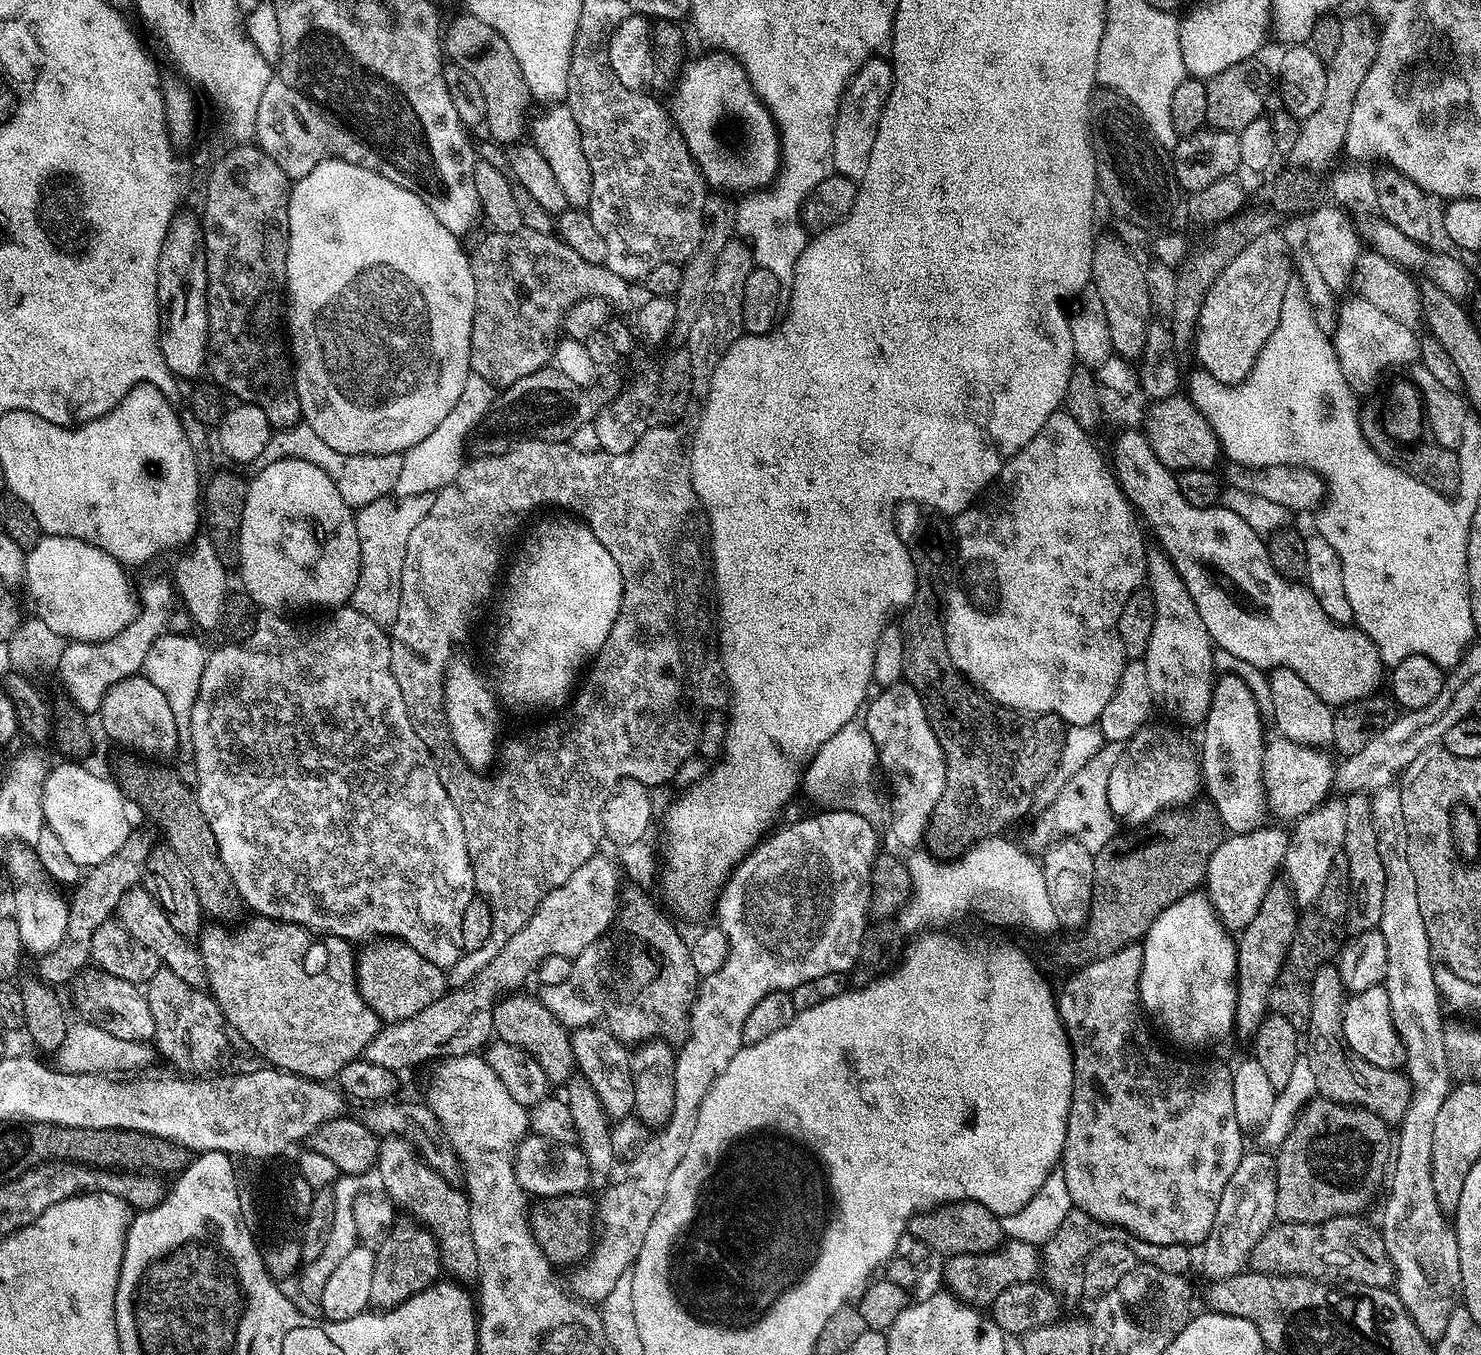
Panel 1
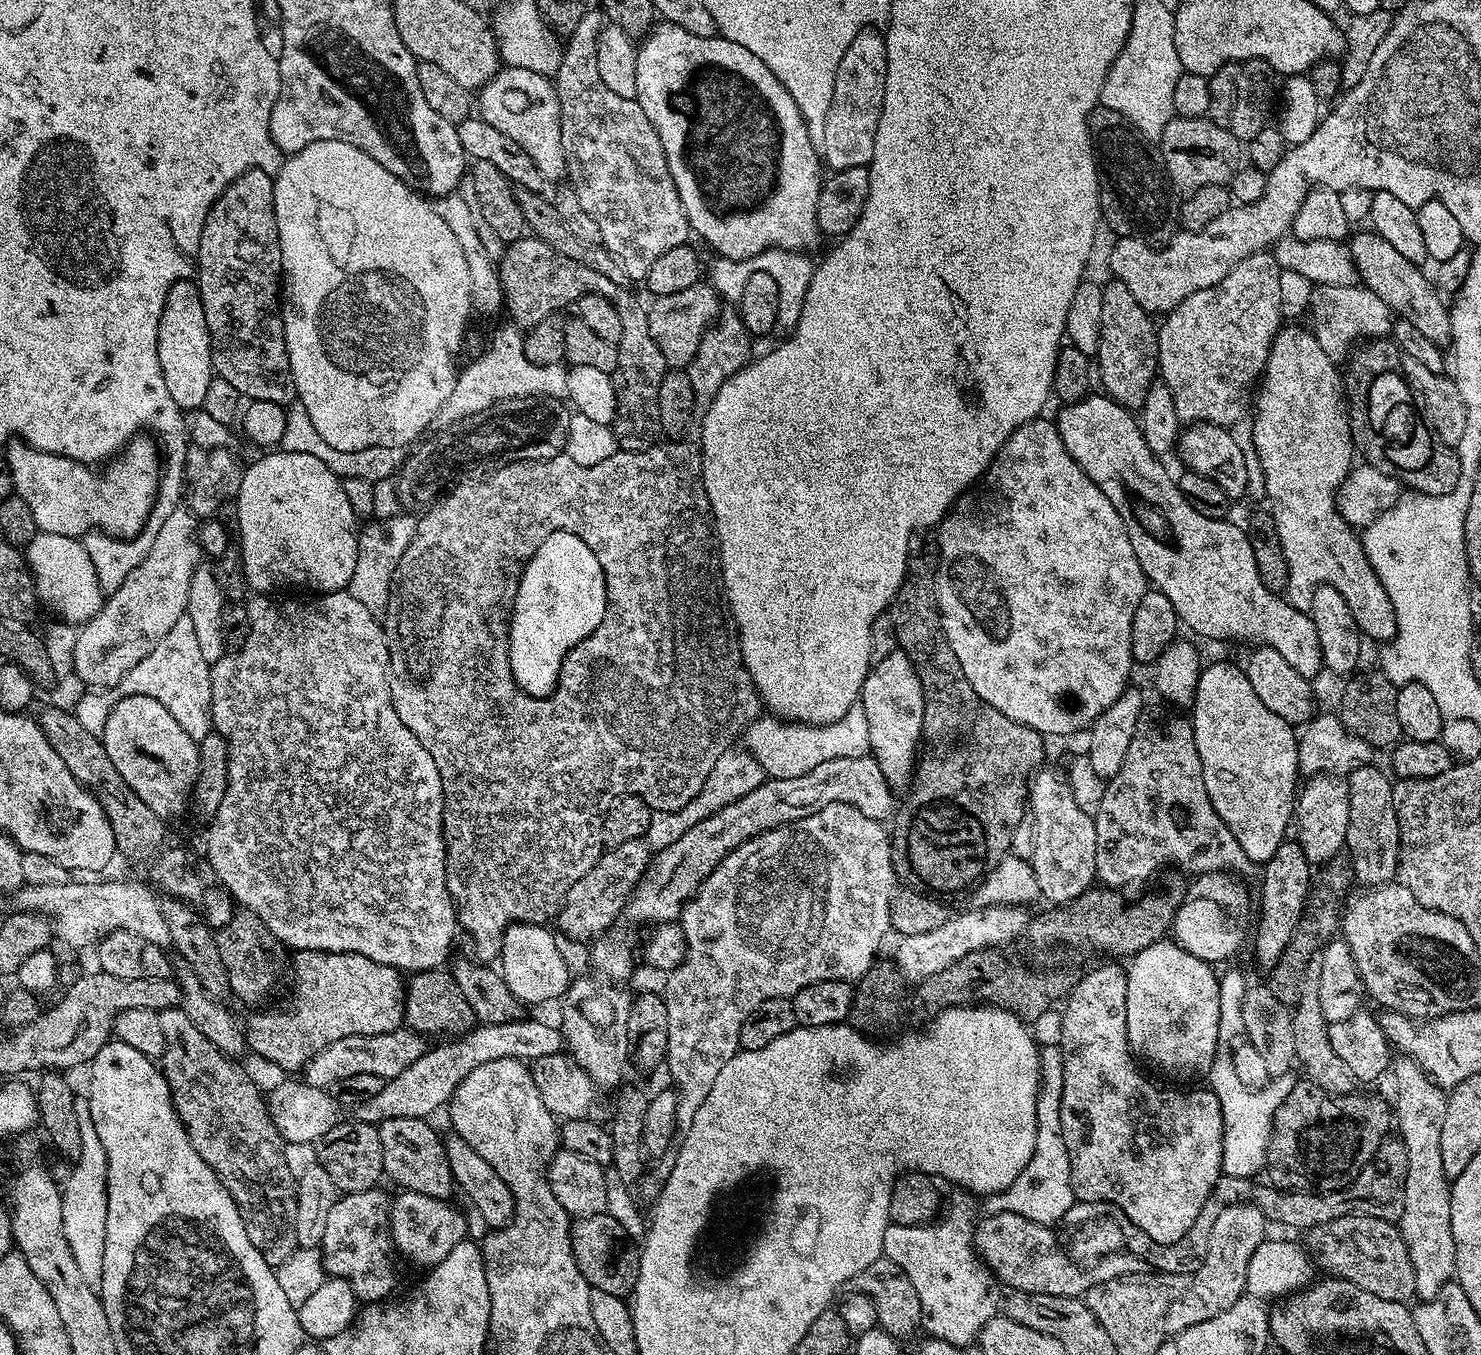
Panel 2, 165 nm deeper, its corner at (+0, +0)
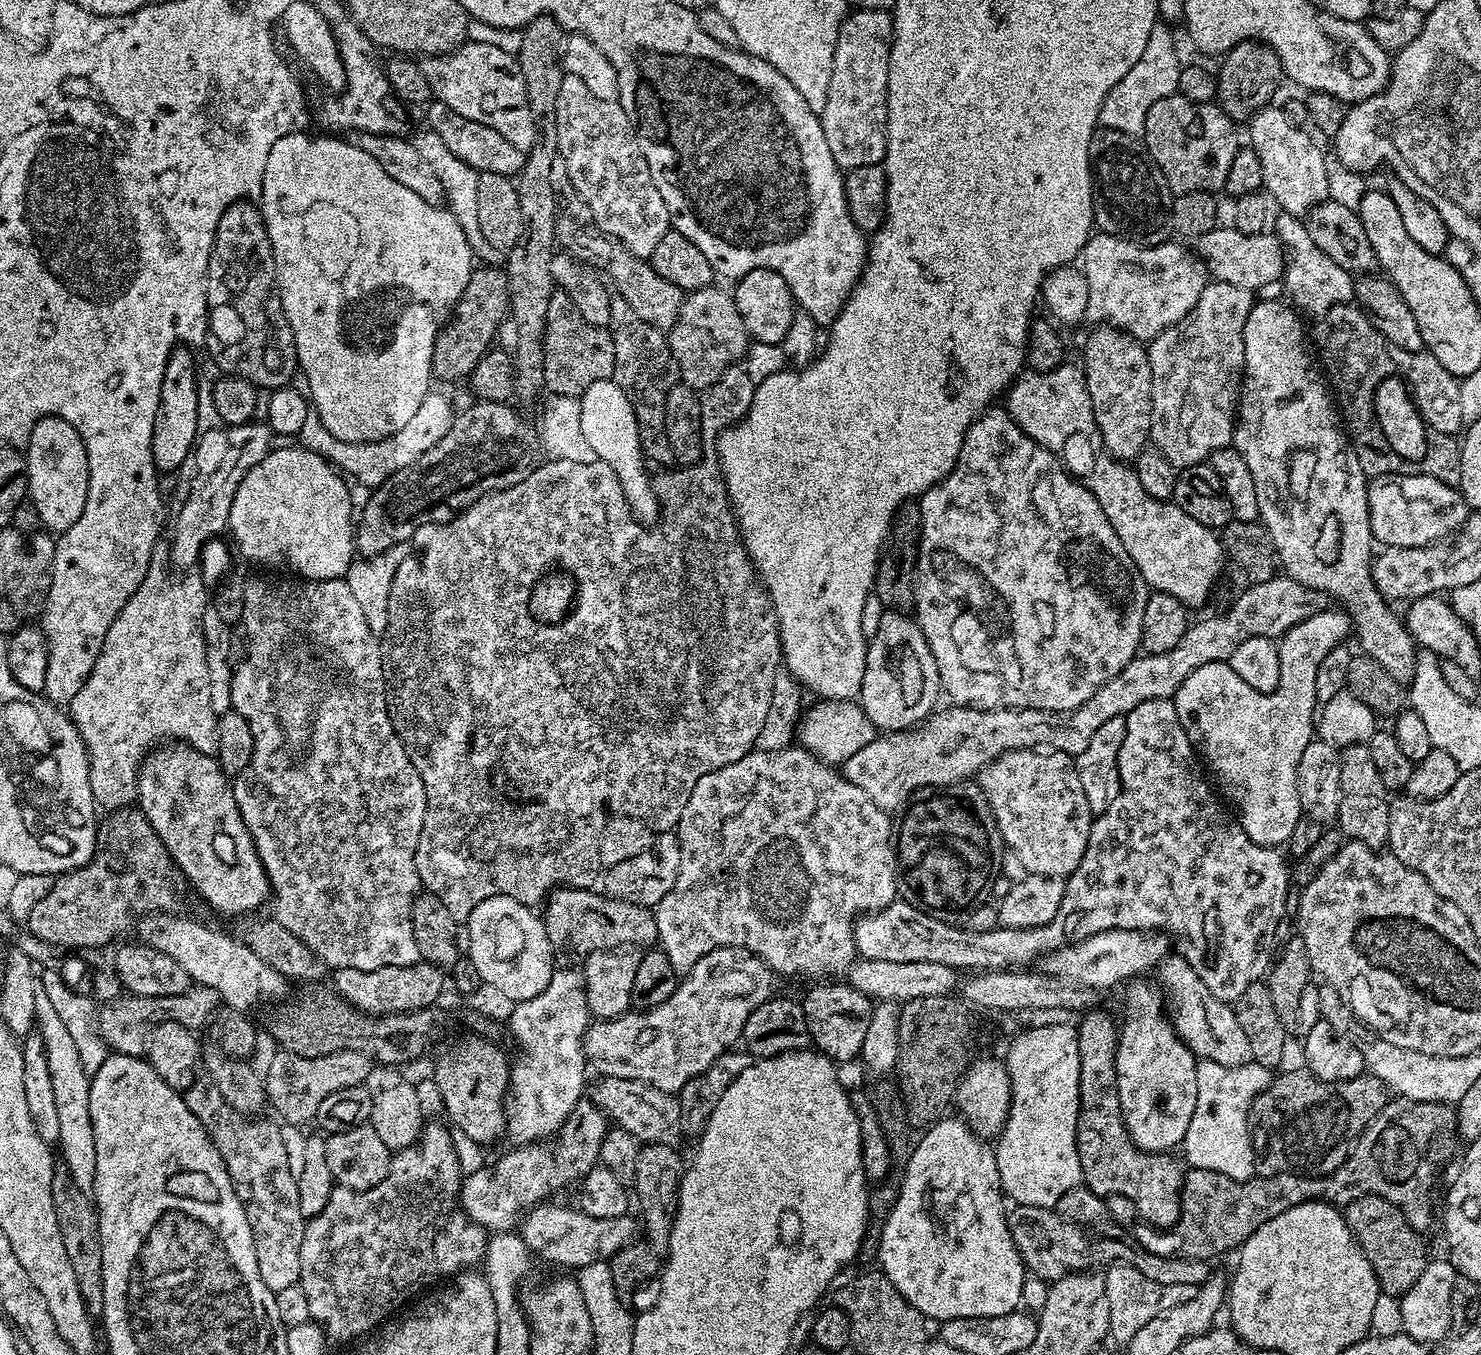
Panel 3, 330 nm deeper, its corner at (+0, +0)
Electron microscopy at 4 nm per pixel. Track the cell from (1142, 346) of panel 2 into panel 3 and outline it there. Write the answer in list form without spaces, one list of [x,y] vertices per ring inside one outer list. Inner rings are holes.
[[[1101,324],[1091,329],[1084,344],[1082,367],[1086,386],[1090,390],[1090,402],[1094,406],[1094,418],[1104,439],[1108,453],[1117,460],[1135,461],[1138,453],[1149,443],[1152,435],[1152,375],[1147,347],[1121,328]]]

